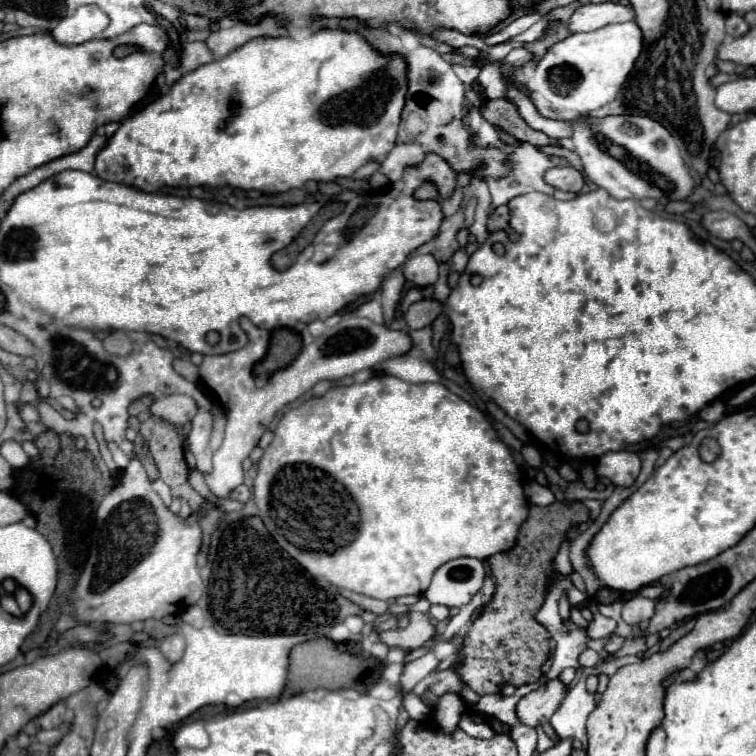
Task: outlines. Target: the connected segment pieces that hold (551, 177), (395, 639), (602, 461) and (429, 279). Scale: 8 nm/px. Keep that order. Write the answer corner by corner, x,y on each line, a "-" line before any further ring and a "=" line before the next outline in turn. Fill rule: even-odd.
567,166
567,168
551,168
551,170
547,170
547,174
545,174
545,180
547,180
547,184
551,184
551,186
555,186
555,188
559,188
559,190
565,190
565,192
581,192
581,188
583,188
583,176
575,170
575,168
571,168
571,166
=
417,612
407,628
385,630
379,636
391,648
397,646
397,648
403,648
403,650
415,650
415,648
421,648
427,640
431,640
435,636
435,626
431,624
427,614
=
627,450
607,452
597,458
595,470
599,476
609,478
617,486
631,486
641,470
641,460
635,452
=
415,254
407,260
407,264
403,266
403,276
407,282
425,288
437,282
437,260
431,254

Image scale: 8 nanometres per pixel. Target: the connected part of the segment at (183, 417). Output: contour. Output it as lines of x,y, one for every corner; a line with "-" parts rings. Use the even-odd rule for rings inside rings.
171,394
165,398
159,398
151,404
151,412
177,428
183,428
183,424
191,422
191,404
193,404
193,416
197,414
197,402
191,396
185,394

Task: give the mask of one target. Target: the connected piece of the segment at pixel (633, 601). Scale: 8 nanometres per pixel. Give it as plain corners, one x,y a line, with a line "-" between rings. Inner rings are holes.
637,594
623,602
623,620
631,626
647,622
653,616
653,612
655,612
655,602
651,598
643,598

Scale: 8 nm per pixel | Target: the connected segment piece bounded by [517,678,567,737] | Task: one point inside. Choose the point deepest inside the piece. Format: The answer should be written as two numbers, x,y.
537,707

